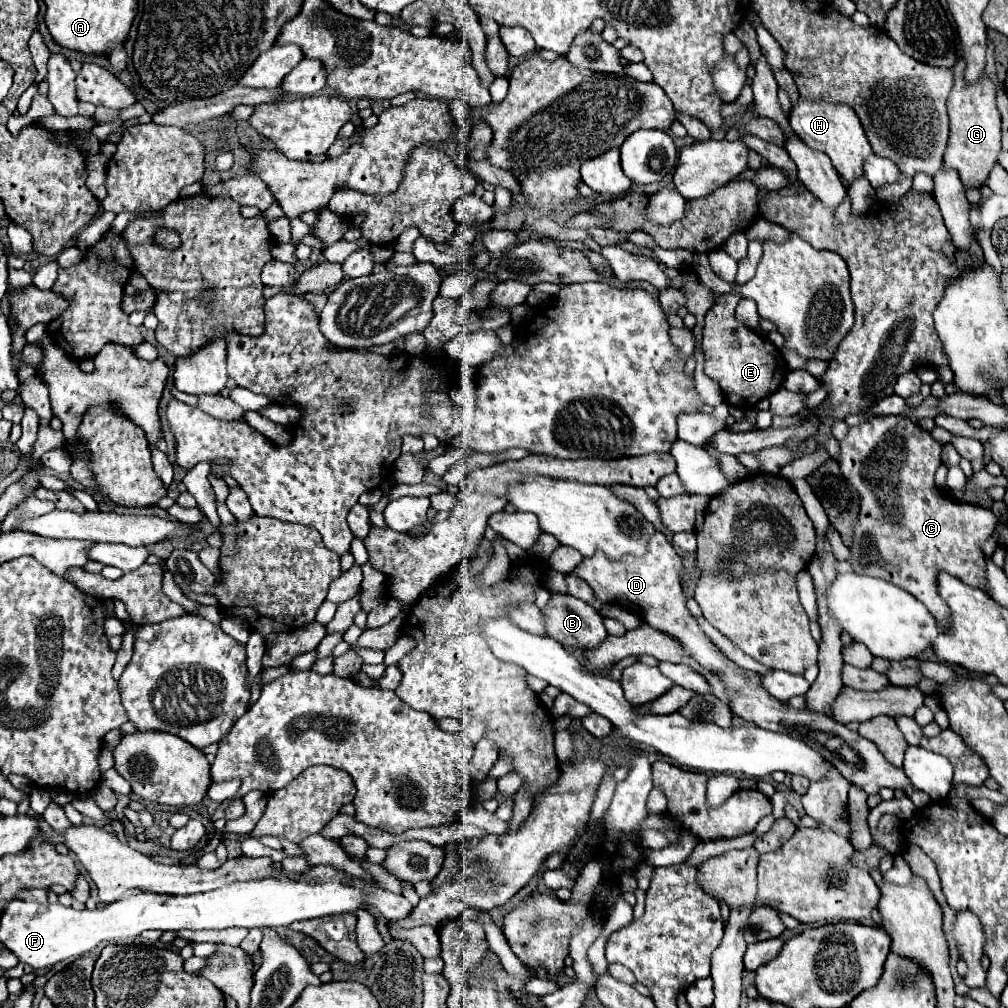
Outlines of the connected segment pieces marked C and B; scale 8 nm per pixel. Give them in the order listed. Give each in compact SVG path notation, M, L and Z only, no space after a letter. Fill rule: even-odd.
M901 415L875 417L867 423L851 427L845 441L839 441L839 445L841 445L841 459L839 459L841 473L861 495L861 511L859 511L859 521L853 529L853 545L849 559L853 571L859 575L885 579L909 591L931 611L931 615L937 619L941 627L947 627L949 607L939 597L937 575L945 571L961 579L965 585L989 593L985 581L985 555L981 547L991 537L997 525L997 517L993 515L991 509L965 505L951 497L943 497L943 493L937 489L933 481L933 475L941 465L941 443L937 443L929 431L921 429L911 419L905 419Z
M553 595L543 617L549 637L565 647L593 649L607 637L603 617L589 603L571 595Z

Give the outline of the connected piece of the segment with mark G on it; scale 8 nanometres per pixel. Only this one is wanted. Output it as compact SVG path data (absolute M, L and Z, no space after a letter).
M957 61L953 65L955 85L947 99L947 111L951 119L951 135L943 155L943 167L955 169L963 181L965 189L981 189L989 177L989 171L997 163L997 155L1001 149L1001 115L995 105L995 85L987 75L983 75L977 83L967 83L963 79L965 61Z

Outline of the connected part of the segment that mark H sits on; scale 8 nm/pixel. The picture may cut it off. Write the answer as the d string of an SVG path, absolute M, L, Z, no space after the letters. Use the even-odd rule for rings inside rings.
M799 99L799 103L793 107L789 115L789 123L791 123L793 133L797 133L797 137L801 137L805 145L829 155L833 167L847 181L847 185L851 185L857 177L863 175L863 163L873 153L873 149L853 109L849 109L847 105L829 105L825 101Z

